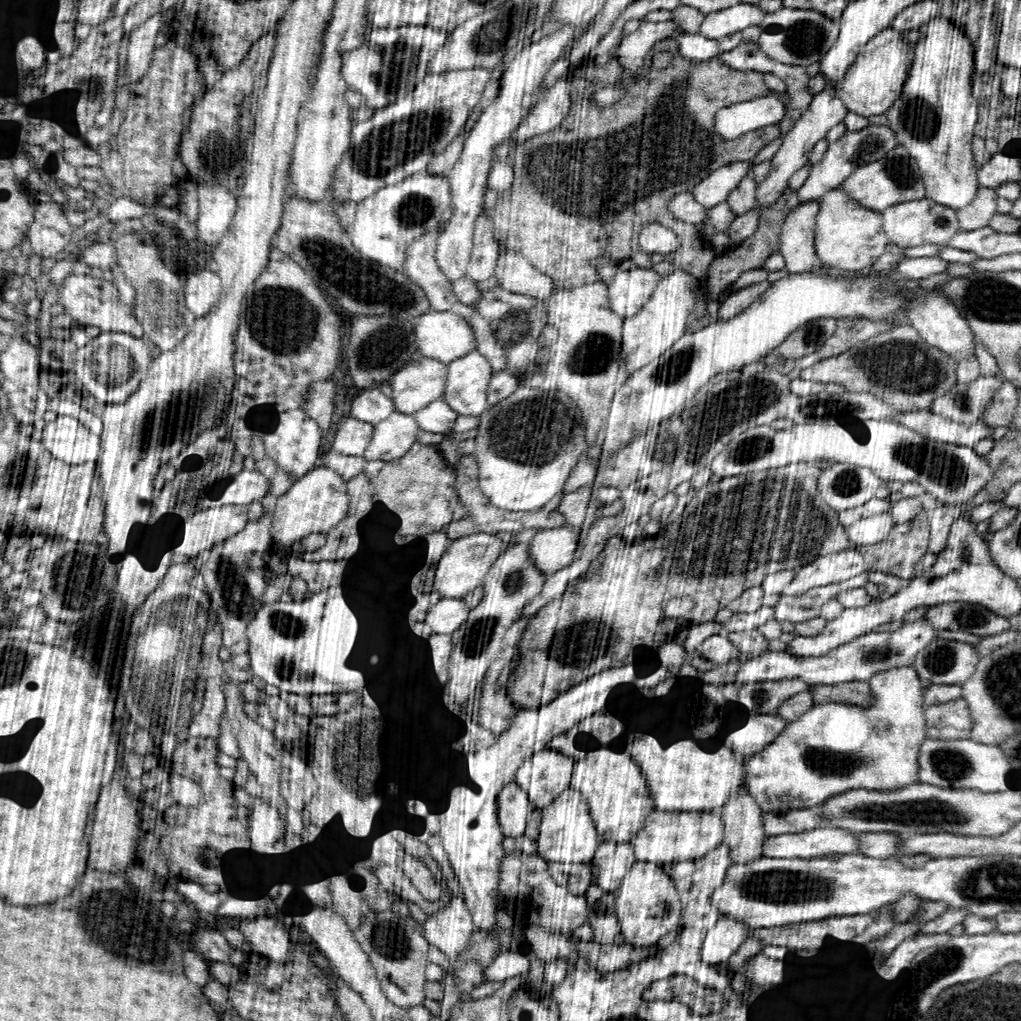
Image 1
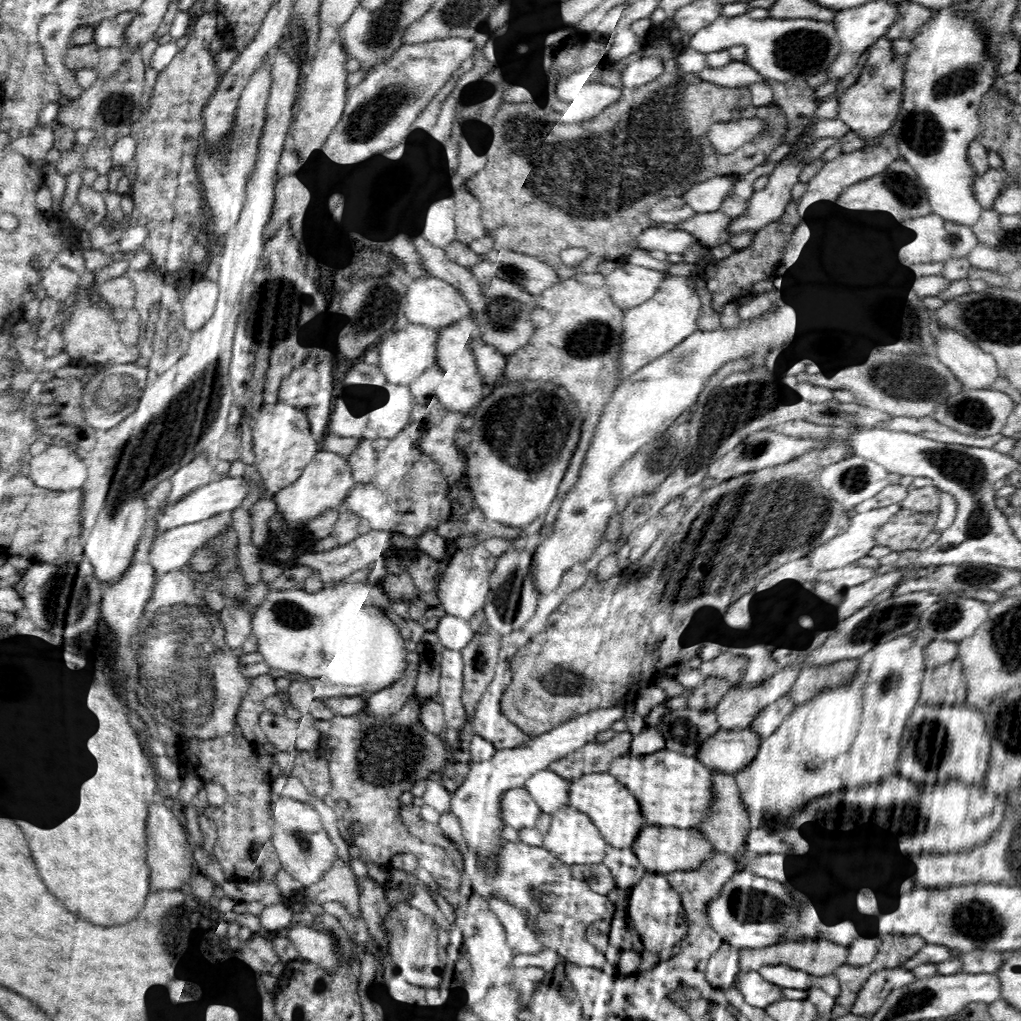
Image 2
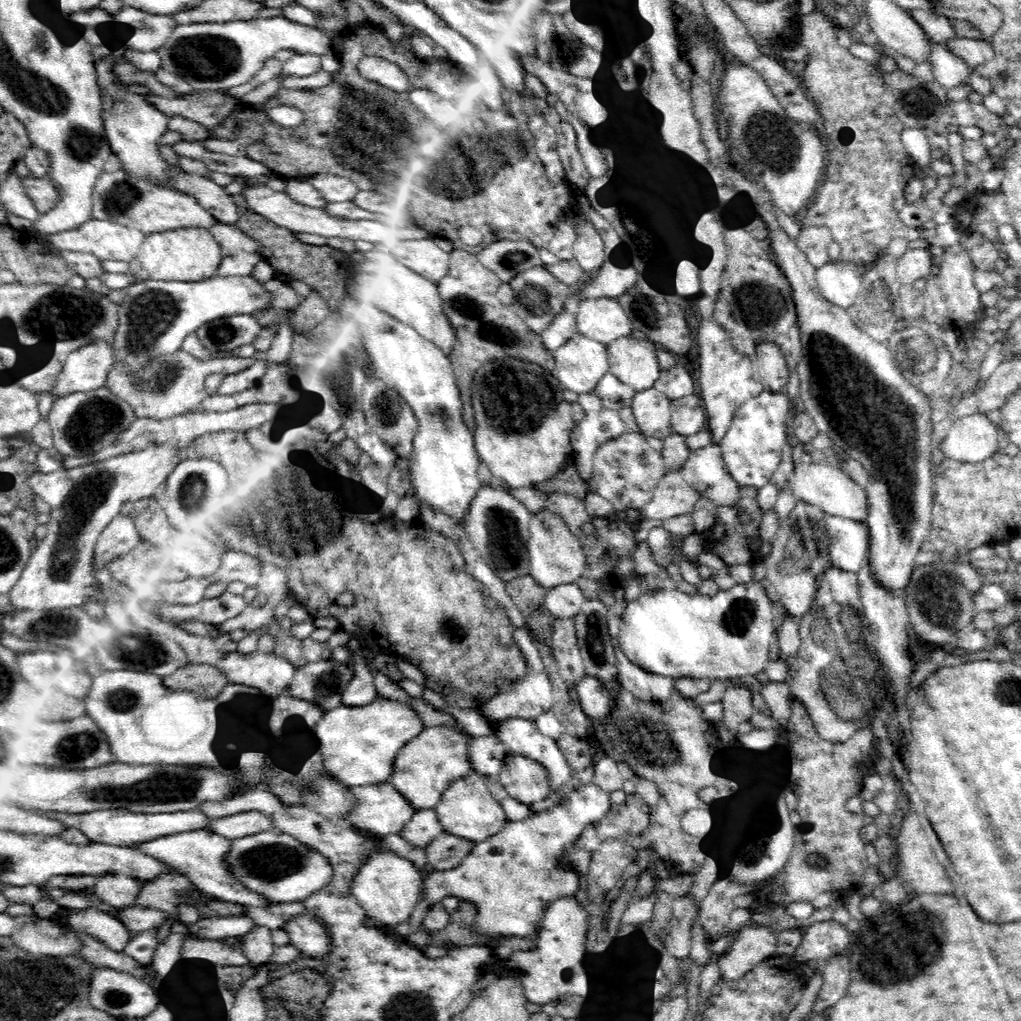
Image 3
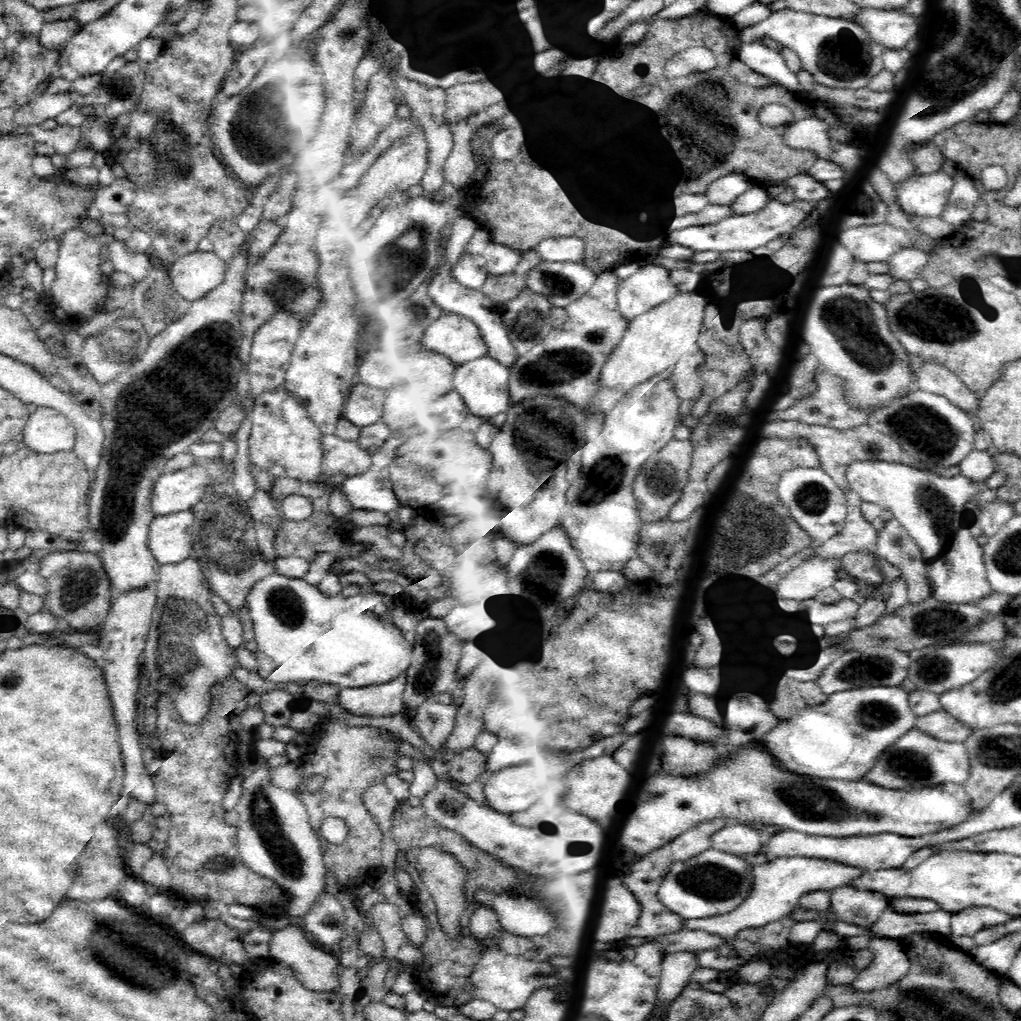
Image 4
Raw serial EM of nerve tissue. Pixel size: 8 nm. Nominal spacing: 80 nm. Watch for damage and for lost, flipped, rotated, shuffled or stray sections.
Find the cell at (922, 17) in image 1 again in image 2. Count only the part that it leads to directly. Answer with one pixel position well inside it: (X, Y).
(909, 18)

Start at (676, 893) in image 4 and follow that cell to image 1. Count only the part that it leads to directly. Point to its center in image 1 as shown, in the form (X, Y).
(773, 892)

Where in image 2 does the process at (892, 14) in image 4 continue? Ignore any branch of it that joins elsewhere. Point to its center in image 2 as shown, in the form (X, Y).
(859, 28)

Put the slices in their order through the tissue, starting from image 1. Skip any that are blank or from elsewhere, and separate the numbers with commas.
1, 2, 3, 4

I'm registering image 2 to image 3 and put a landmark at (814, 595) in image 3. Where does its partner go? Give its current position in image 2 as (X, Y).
(198, 597)

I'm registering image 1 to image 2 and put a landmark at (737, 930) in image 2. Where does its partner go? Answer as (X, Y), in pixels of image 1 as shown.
(734, 913)

